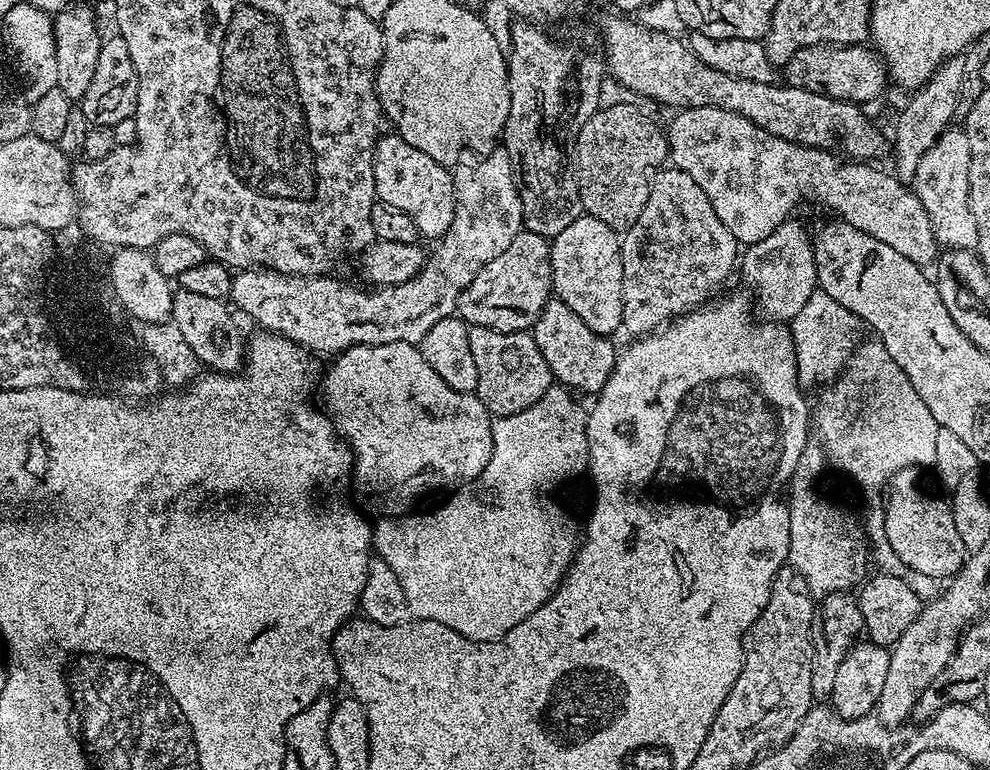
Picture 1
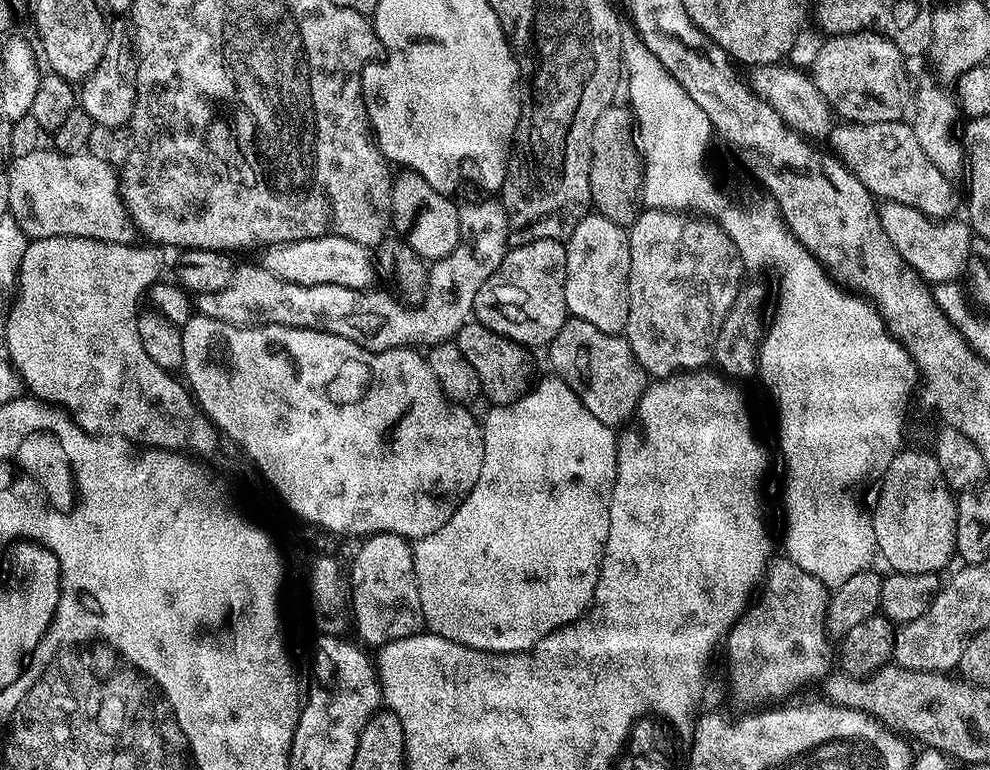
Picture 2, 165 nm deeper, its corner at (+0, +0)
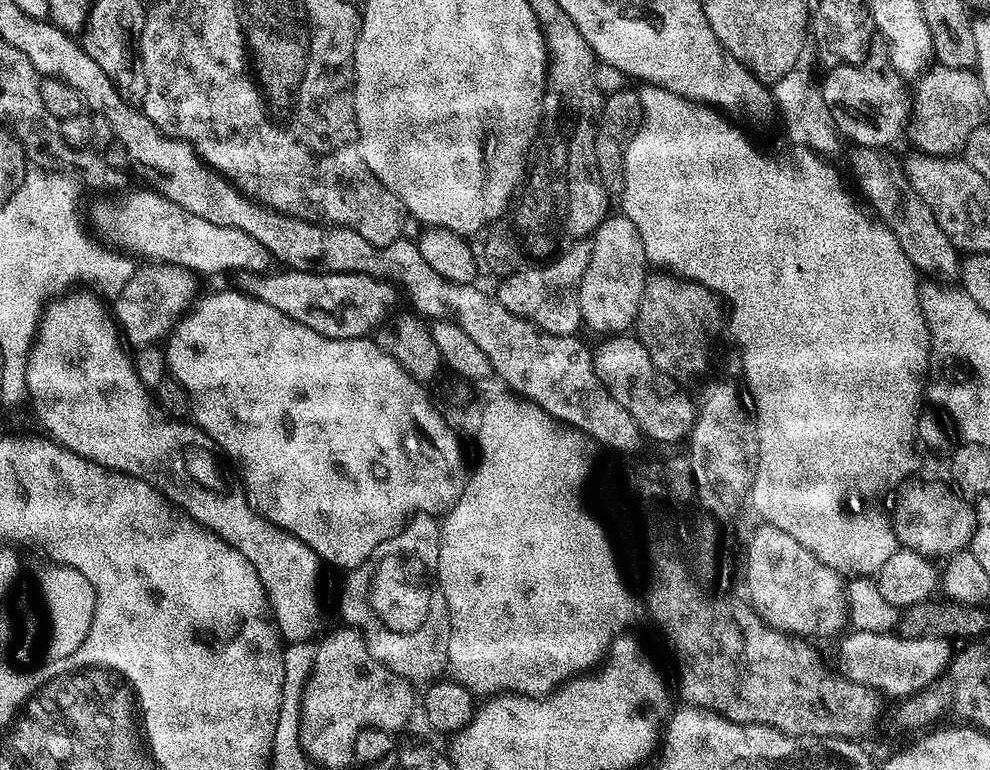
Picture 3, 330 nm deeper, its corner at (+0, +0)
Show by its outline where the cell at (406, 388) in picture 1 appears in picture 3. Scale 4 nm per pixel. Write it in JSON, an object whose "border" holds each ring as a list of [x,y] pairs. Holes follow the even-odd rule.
{"border":[[[239,290],[216,292],[202,300],[171,329],[167,337],[168,372],[186,390],[190,416],[196,427],[240,467],[240,476],[244,479],[242,488],[248,497],[248,505],[262,518],[310,546],[310,550],[314,550],[314,554],[325,565],[333,564],[336,568],[351,570],[366,562],[366,558],[370,558],[370,554],[374,554],[382,542],[401,532],[416,513],[425,512],[428,516],[439,517],[447,514],[452,505],[458,502],[462,490],[468,484],[469,473],[466,468],[464,472],[464,452],[460,449],[460,440],[455,430],[432,405],[431,398],[424,393],[425,385],[415,380],[395,358],[384,353],[375,339],[326,338],[310,330],[310,326],[294,322],[294,318],[282,314],[282,310],[274,310],[274,306],[266,306],[266,302],[253,300]]]}

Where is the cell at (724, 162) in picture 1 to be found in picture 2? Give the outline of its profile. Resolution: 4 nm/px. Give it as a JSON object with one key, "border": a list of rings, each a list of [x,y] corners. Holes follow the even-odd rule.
{"border":[[[891,202],[883,205],[880,221],[883,232],[890,238],[903,260],[927,283],[949,283],[955,281],[960,272],[963,273],[972,252],[970,244],[974,241],[971,227],[965,221],[962,223],[956,221],[956,218],[948,218],[939,222],[910,206]]]}

